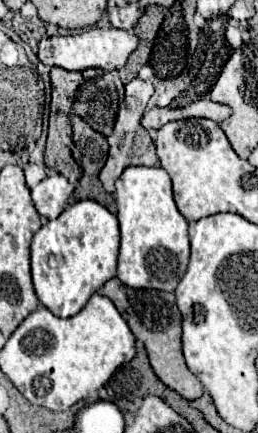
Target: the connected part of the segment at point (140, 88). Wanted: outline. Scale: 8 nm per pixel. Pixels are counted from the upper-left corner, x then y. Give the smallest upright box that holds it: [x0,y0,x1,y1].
[99,77,159,193]

